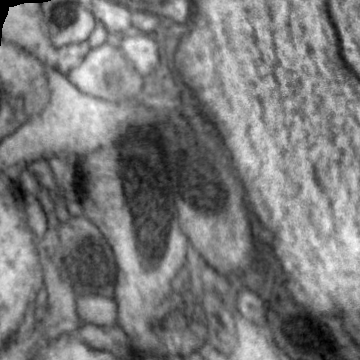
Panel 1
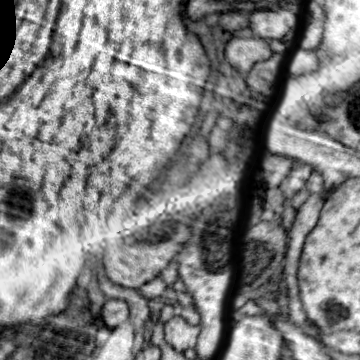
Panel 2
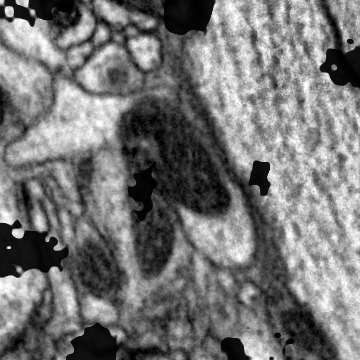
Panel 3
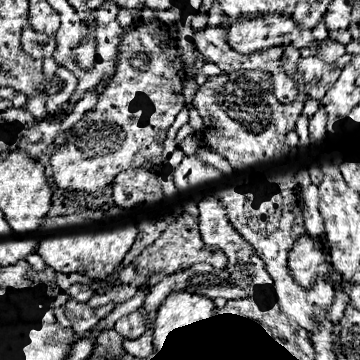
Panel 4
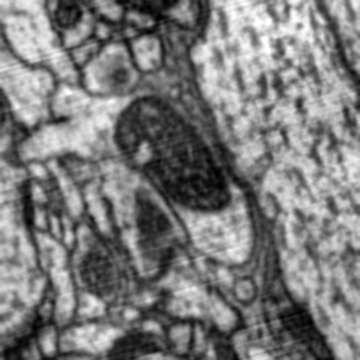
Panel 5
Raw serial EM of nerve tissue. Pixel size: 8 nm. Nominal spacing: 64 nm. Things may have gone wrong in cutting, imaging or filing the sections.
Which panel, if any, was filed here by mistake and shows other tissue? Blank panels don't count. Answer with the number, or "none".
4

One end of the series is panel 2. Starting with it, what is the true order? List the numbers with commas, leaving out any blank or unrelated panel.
2, 1, 3, 5

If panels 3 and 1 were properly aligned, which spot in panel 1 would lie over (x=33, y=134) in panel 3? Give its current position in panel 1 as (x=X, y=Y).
(x=27, y=131)

